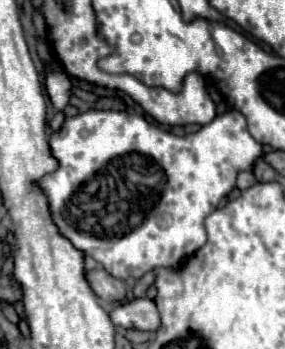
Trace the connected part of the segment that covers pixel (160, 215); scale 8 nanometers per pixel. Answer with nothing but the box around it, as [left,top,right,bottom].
[40,109,264,279]

